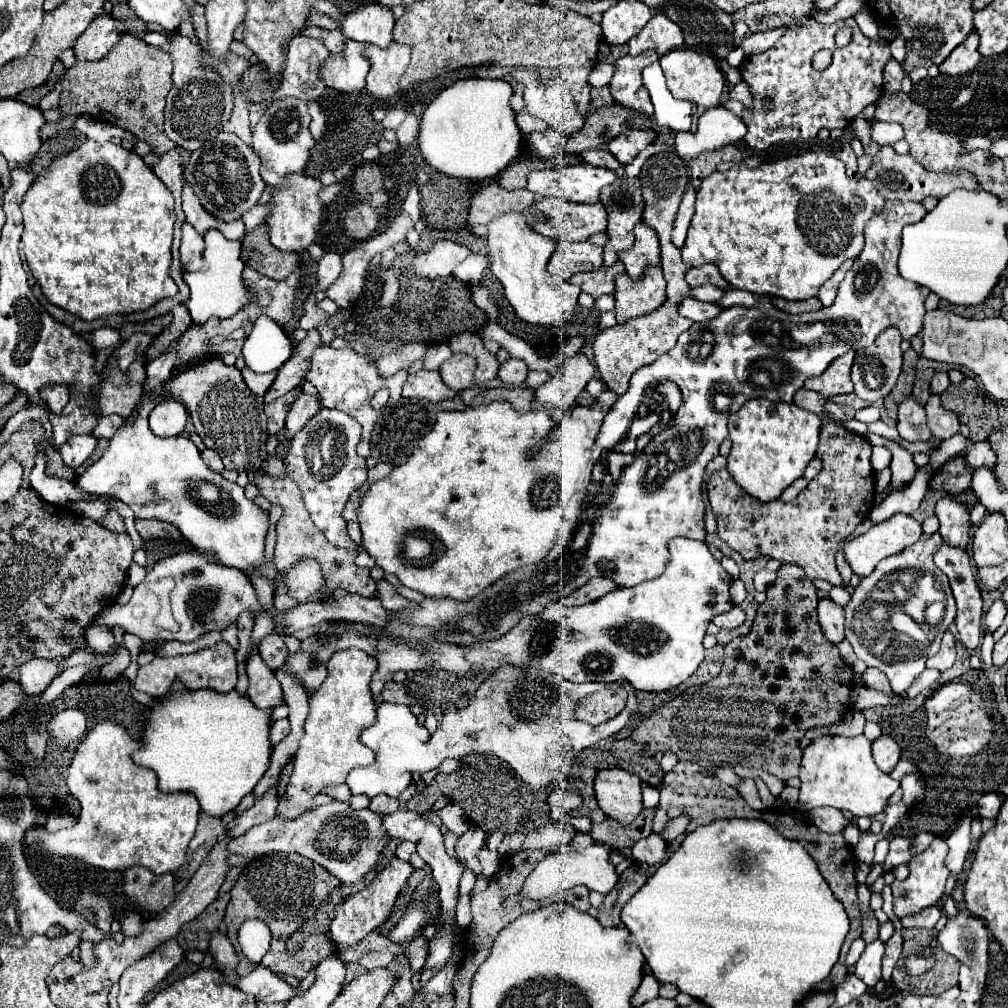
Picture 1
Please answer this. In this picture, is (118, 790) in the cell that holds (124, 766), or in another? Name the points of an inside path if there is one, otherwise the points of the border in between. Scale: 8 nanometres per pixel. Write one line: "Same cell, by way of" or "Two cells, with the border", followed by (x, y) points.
Same cell, by way of (114, 777)

